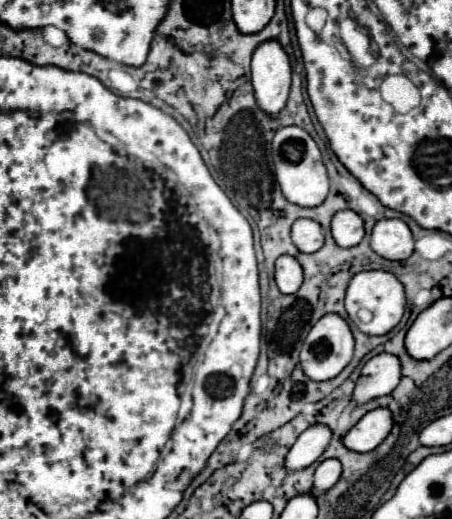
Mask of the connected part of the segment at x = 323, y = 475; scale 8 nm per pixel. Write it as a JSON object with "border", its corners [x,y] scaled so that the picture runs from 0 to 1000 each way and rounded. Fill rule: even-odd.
{"border":[[[719,884],[697,904],[697,946],[719,950],[728,946],[754,919],[754,892],[746,884]]]}

